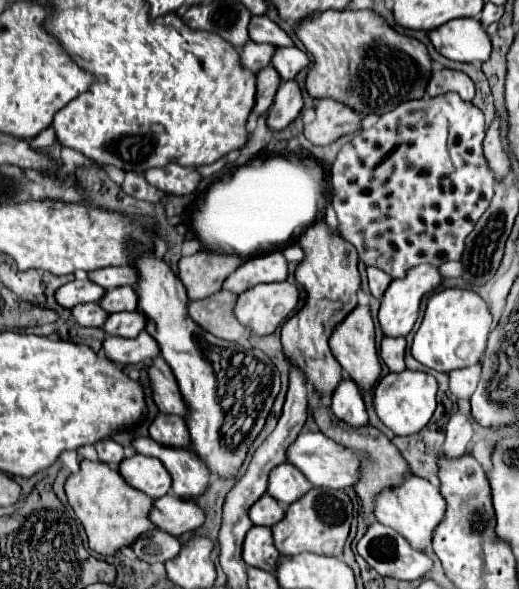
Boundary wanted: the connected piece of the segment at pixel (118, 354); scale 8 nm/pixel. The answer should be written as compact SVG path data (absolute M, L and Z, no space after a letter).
M143 330L137 338L119 338L107 336L103 340L103 354L115 364L137 364L149 358L159 356L157 342Z

